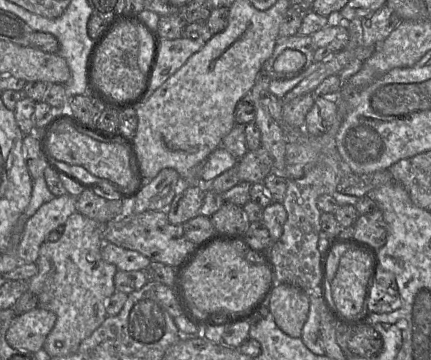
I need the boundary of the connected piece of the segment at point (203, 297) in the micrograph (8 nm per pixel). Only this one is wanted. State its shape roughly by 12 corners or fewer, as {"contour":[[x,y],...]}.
{"contour":[[217,242],[182,273],[190,315],[251,308],[270,274]]}

